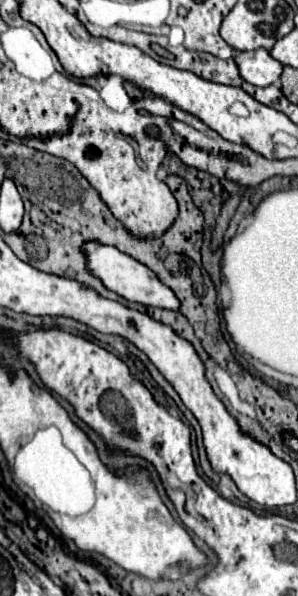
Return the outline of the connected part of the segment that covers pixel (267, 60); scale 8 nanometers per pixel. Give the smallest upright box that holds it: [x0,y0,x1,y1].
[234,49,282,87]

